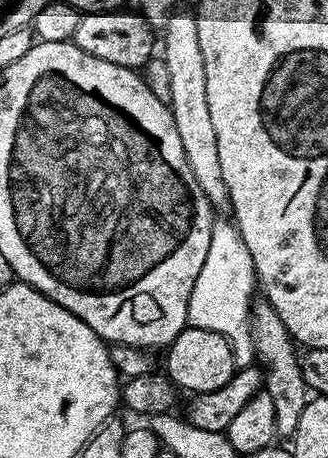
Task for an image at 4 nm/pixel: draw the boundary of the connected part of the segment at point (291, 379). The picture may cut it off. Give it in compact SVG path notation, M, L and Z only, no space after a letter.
M259 298L251 305L251 341L255 347L255 360L265 373L265 390L273 398L275 430L280 437L294 437L297 422L301 422L301 413L309 399L309 389L301 374L300 357L295 356L297 345L285 330L285 322L277 318L277 310L265 298Z

